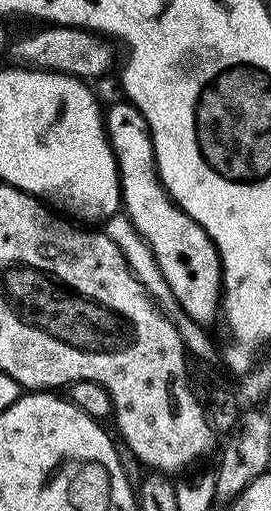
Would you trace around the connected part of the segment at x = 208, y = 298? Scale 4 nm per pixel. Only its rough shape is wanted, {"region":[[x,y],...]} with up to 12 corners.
{"region":[[107,108],[123,214],[195,323],[222,311],[220,254],[173,203],[146,117]]}

